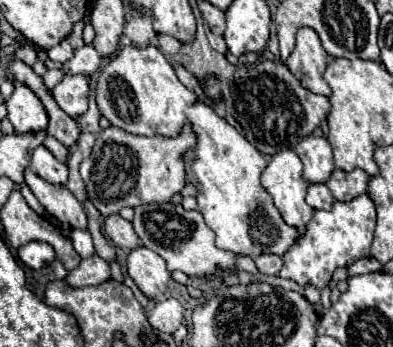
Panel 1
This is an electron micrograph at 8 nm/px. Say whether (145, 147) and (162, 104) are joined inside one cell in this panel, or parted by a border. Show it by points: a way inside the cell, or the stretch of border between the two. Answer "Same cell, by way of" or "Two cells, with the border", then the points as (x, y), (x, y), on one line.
Two cells, with the border (112, 125), (127, 132), (148, 137), (154, 135), (176, 136), (186, 123), (191, 123), (195, 131)

